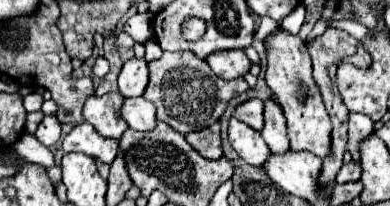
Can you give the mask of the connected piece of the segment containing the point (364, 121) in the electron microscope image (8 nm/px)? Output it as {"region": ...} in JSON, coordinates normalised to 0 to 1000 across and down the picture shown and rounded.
{"region":[[[897,553],[897,680],[892,680],[892,728],[903,767],[923,777],[923,680],[949,660],[959,641],[959,592],[933,563],[933,553]]]}

